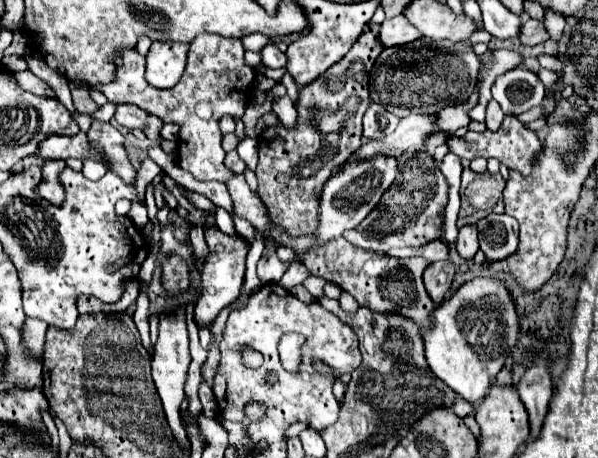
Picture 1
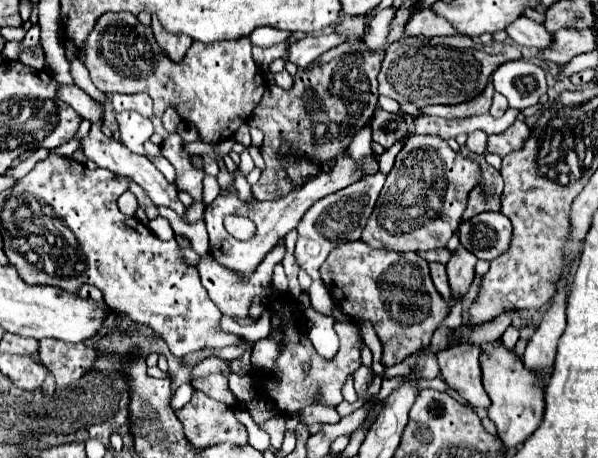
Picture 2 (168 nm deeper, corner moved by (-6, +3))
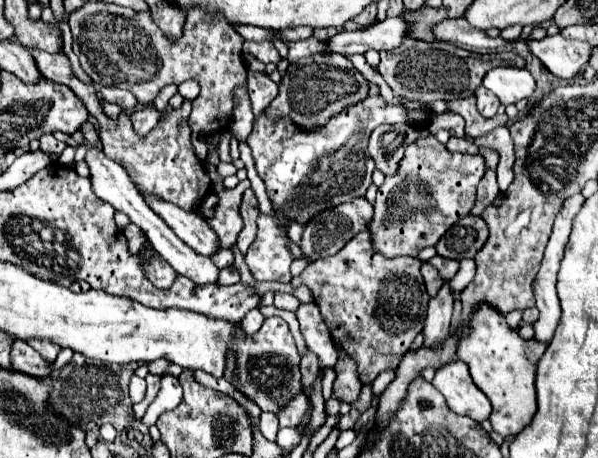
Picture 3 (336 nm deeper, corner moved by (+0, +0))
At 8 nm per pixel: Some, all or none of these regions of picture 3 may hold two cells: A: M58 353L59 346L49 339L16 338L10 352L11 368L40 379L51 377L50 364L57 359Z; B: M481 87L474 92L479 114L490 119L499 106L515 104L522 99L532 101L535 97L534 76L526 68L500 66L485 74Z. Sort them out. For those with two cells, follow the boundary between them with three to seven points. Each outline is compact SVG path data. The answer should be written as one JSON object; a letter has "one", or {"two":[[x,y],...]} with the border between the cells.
{"A":{"two":[[24,340],[37,352],[50,363]]},"B":{"two":[[482,86],[488,89],[500,104]]}}

